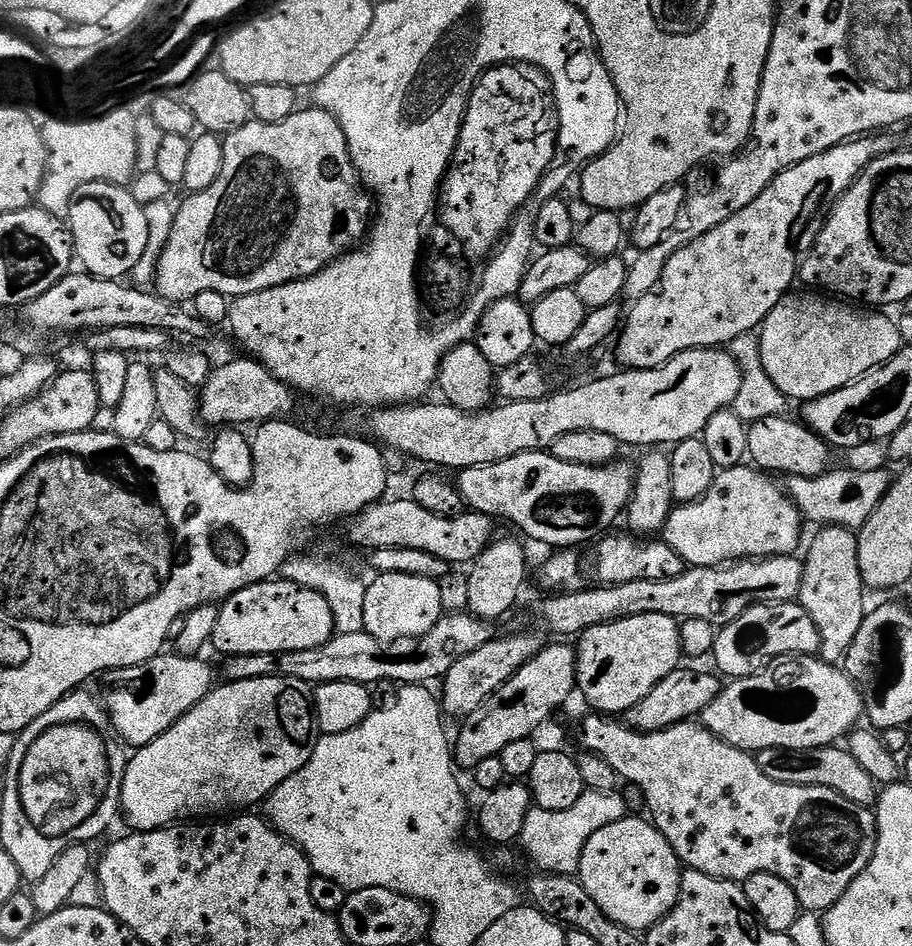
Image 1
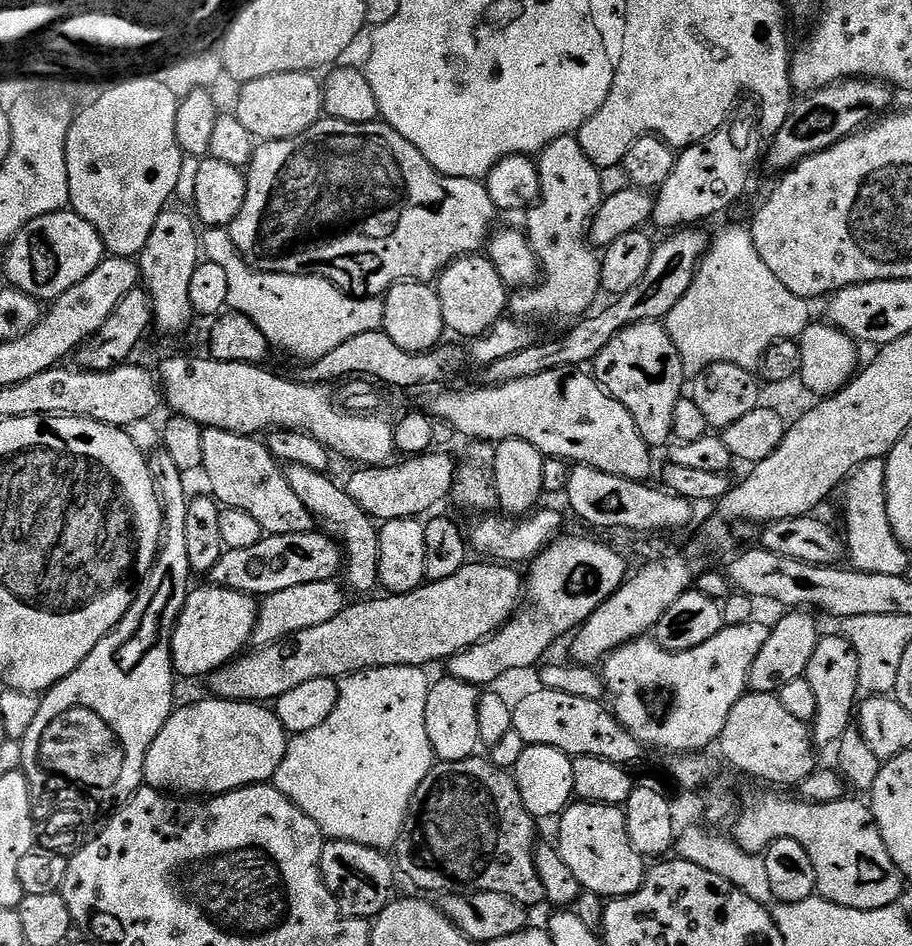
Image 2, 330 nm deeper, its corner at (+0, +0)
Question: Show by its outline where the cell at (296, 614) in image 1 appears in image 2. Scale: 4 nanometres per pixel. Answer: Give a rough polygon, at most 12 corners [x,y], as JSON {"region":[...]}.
{"region":[[193,587],[172,635],[181,676],[211,677],[249,647],[257,597]]}

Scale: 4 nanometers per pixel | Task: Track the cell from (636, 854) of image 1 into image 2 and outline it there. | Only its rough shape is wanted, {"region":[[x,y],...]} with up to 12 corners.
{"region":[[572,802],[560,853],[585,893],[640,889],[646,860],[617,805]]}

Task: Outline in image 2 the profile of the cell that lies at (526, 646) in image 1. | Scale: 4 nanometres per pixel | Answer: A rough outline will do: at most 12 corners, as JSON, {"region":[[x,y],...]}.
{"region":[[443,678],[426,698],[435,759],[470,760],[481,747],[475,684]]}

